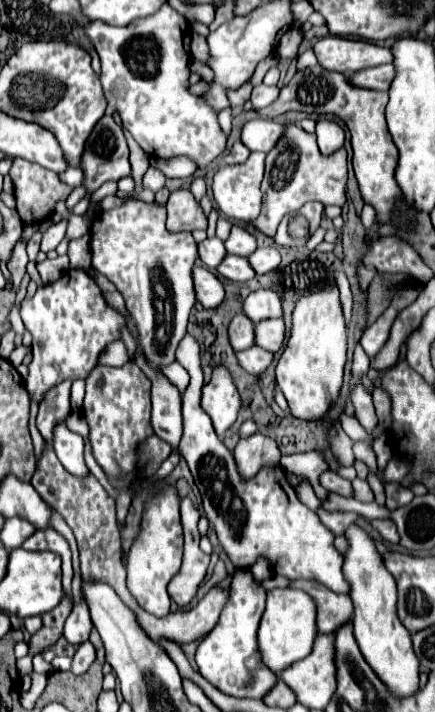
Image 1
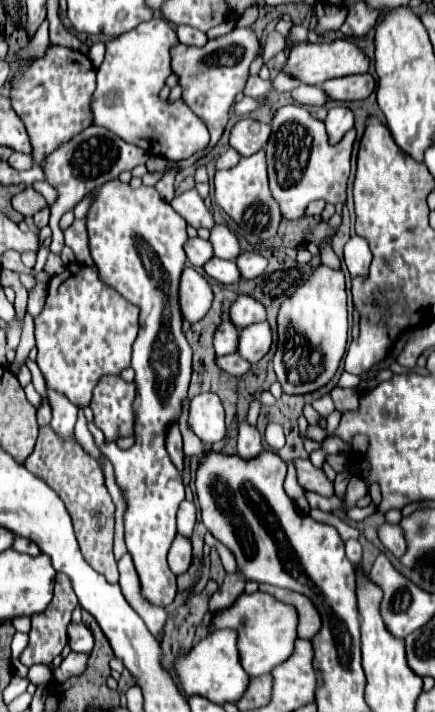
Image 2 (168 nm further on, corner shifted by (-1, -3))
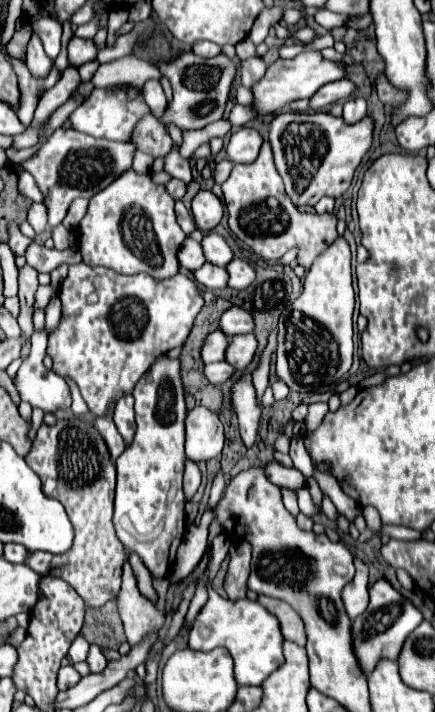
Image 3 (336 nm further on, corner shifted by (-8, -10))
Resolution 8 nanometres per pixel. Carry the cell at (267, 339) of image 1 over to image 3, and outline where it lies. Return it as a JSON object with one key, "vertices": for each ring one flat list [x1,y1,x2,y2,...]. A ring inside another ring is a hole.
{"vertices":[[244,334,244,336,234,336,230,338,228,344,228,352,226,352,226,360,238,368,244,370,256,356,258,350,258,340,254,334]]}

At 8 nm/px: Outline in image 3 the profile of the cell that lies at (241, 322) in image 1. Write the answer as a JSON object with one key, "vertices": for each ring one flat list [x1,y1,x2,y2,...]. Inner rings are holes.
{"vertices":[[214,330,212,334,208,334,206,342,204,342,204,348,202,348,204,364,222,362,226,358,226,348,228,348,228,336,224,332]]}

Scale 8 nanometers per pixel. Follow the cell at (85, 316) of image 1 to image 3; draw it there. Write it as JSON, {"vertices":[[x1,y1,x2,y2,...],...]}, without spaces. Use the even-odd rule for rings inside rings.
{"vertices":[[88,264,70,266,68,276,60,286,58,298,62,300,62,318,48,336,48,356,54,362,52,370,62,378,76,382,94,416,104,416,110,402,118,400,124,394,130,394,138,378,150,368,152,360,160,356,160,352,182,346,204,306,198,284,186,274,176,274,168,280,156,282,148,274,122,276,112,272,110,268,92,267]]}

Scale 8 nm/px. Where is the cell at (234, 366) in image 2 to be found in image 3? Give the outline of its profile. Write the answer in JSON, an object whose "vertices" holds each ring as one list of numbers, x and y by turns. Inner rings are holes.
{"vertices":[[216,362,216,364,206,364,204,372,212,384,224,384,234,376,236,368,232,368,232,364,228,362]]}

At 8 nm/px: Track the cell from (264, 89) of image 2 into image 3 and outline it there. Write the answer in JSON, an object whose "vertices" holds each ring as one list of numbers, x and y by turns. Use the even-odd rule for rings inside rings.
{"vertices":[[248,58,240,66,240,80,242,80,242,86,248,90,252,90,252,86,260,82,264,74,266,74,266,66,262,58]]}

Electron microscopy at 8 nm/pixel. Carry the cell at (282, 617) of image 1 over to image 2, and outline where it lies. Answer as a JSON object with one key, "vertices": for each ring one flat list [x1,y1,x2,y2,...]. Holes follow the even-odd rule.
{"vertices":[[261,591,251,595,243,593,243,597,239,597,225,613,217,613,217,617,211,619,209,631,217,631,217,629,237,631,237,649,241,657,241,667,245,669,245,673,249,673,249,677,255,677,255,675,271,673,275,665,279,665,293,653,293,643,297,639,295,633,297,611,291,605,267,593]]}

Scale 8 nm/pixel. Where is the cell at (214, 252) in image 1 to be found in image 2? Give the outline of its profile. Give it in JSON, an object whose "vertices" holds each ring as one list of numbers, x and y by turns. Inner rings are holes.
{"vertices":[[189,237,185,243,185,255,193,267,203,267,213,257,213,249,209,241,203,241,199,237]]}

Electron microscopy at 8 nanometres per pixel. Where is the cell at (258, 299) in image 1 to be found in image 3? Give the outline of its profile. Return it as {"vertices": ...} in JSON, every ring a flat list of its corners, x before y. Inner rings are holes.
{"vertices":[[232,306,230,310,224,312,220,320,220,330,226,332,228,336,250,334,254,330,254,316,240,306]]}

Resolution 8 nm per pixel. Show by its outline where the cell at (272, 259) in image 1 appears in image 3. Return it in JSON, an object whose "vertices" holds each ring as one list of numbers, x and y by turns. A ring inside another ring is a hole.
{"vertices":[[234,258,228,266,226,266,228,274,230,274,230,280,228,280,228,286,230,288,236,288,236,290,244,290,248,288,254,280,256,280,256,270,252,264,244,262,244,260,238,260]]}

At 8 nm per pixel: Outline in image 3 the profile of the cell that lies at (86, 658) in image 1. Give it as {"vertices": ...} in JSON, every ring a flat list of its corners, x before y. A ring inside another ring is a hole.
{"vertices":[[72,664,62,666,62,668,60,668,60,672,58,672,58,690,66,690,66,688,74,686,80,678,82,678,82,676,80,676,80,672,78,672]]}

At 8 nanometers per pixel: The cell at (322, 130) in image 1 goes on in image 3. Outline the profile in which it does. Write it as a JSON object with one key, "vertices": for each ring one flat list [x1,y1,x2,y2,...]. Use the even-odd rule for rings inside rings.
{"vertices":[[352,98,352,100,346,100,344,104,344,122,346,124,356,124,360,122,362,118,366,116,366,100,364,98]]}

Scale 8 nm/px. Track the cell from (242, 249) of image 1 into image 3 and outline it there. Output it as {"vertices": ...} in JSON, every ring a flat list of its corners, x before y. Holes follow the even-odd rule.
{"vertices":[[210,232,210,234,204,236,202,248,204,248,206,260,216,264,216,266,226,266,228,260,234,258,234,252,228,246,228,242,220,234,216,234,216,232]]}

